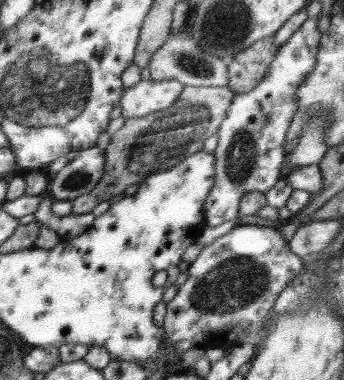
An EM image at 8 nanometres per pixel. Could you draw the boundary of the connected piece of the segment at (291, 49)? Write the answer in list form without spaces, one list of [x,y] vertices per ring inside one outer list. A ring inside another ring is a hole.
[[[319,18],[304,21],[298,30],[279,48],[269,73],[246,94],[238,94],[218,134],[215,156],[215,186],[204,201],[205,226],[214,228],[236,219],[239,204],[248,192],[268,192],[282,178],[280,170],[286,157],[283,144],[292,119],[299,111],[299,87],[315,70],[322,33]]]

